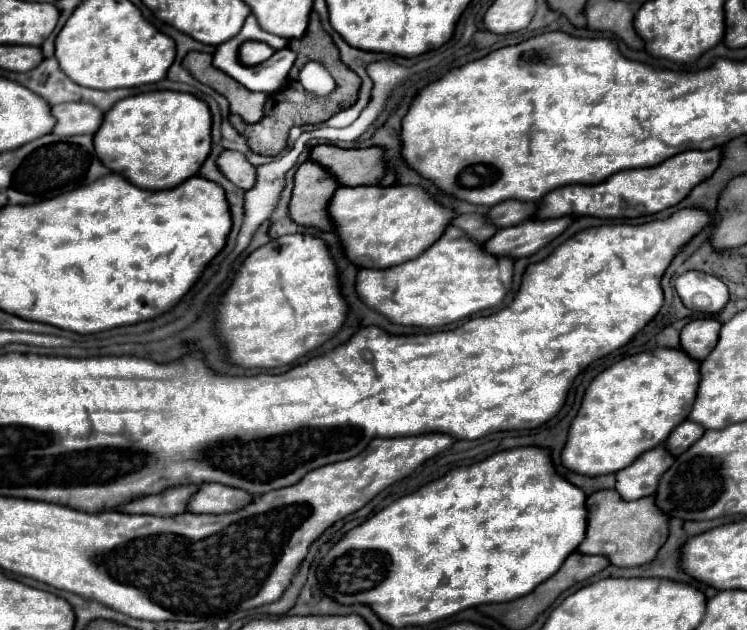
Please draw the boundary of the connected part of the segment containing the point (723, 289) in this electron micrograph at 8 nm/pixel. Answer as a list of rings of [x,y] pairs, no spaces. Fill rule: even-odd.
[[[685,272],[675,282],[677,294],[681,296],[683,304],[691,310],[701,312],[719,312],[727,300],[727,286],[705,272]]]

